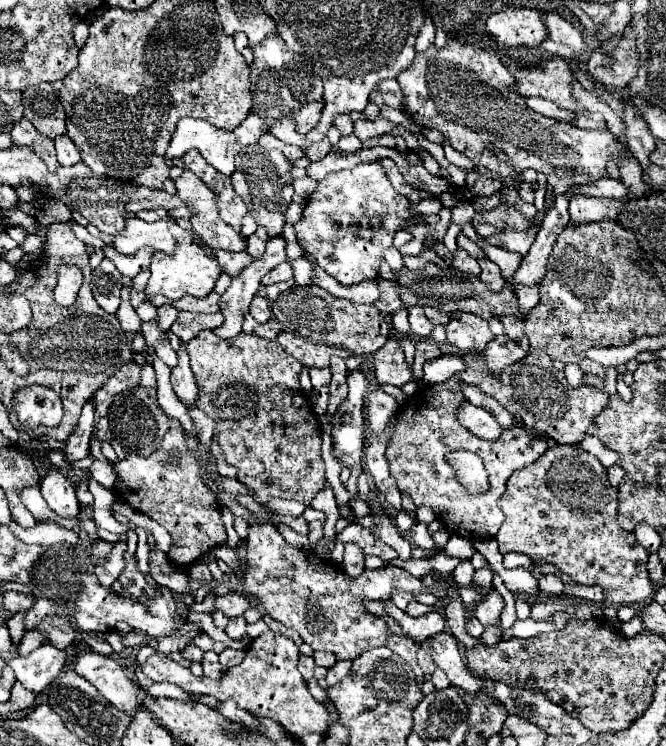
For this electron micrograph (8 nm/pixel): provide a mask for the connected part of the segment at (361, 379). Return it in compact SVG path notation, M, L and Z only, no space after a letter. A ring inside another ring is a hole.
M359 370L351 372L347 376L347 384L349 384L349 394L353 396L353 400L363 400L361 396L367 392L367 376L365 376L365 372L359 372Z

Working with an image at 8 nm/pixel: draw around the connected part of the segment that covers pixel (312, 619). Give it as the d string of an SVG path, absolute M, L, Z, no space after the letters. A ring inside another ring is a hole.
M255 524L255 526L249 526L249 536L247 536L247 542L243 544L243 570L241 570L239 578L243 580L245 592L257 602L257 606L263 612L267 612L273 620L285 624L287 628L297 630L299 636L303 638L303 642L307 642L313 650L333 652L339 660L355 660L369 646L383 646L385 644L397 656L401 656L403 660L407 660L411 664L411 668L415 670L417 682L423 684L423 670L419 668L417 656L415 656L419 646L403 636L401 636L401 640L395 640L395 644L393 644L393 640L387 638L385 622L379 616L373 616L359 606L361 600L373 600L373 598L375 600L389 600L393 588L407 590L407 592L421 592L425 588L423 582L419 578L411 576L407 570L397 568L397 566L387 566L387 568L379 568L379 570L365 570L361 576L349 578L333 562L317 556L313 550L299 550L295 546L289 546L273 524Z

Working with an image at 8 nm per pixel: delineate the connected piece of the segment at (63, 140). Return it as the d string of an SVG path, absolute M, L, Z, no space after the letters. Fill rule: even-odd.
M57 136L55 150L57 150L57 160L61 166L73 166L81 161L79 150L73 144L73 140L69 140L69 136Z

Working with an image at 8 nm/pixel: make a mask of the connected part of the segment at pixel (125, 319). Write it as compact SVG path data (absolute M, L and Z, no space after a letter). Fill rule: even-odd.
M123 288L123 292L121 292L121 308L117 310L115 316L117 316L117 320L121 322L121 326L125 328L125 332L137 332L139 326L141 326L141 320L137 318L133 306L129 304L129 292L131 292L131 290Z

